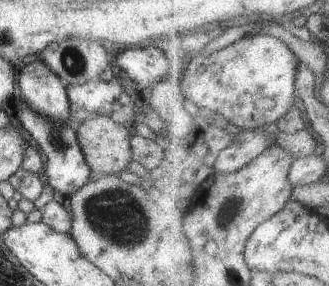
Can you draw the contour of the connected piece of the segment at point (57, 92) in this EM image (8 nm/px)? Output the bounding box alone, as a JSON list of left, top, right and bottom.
[19,56,70,123]

